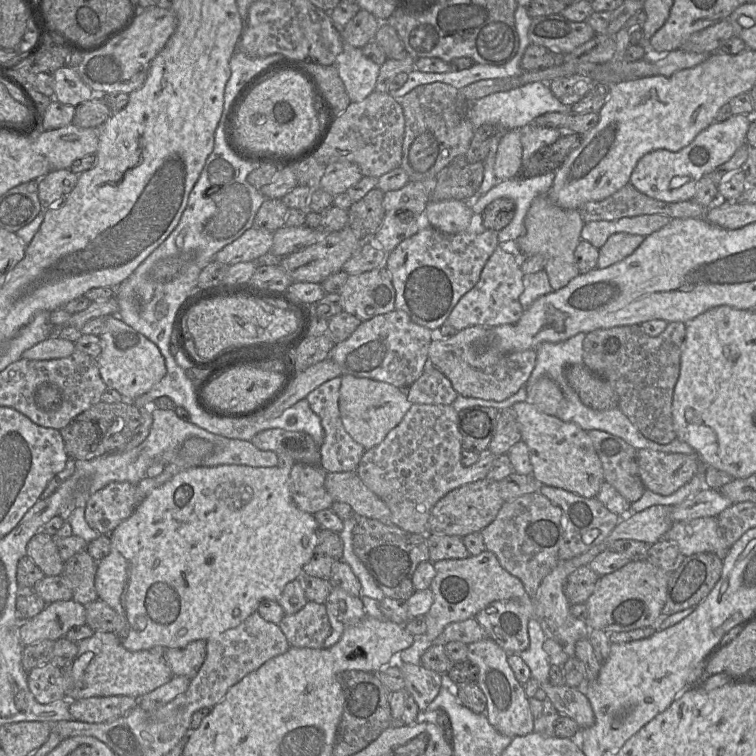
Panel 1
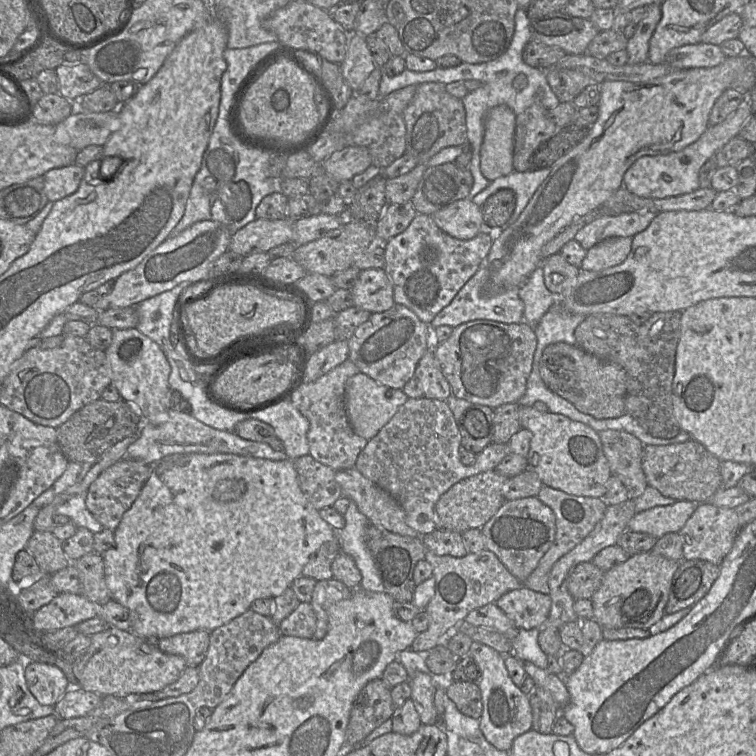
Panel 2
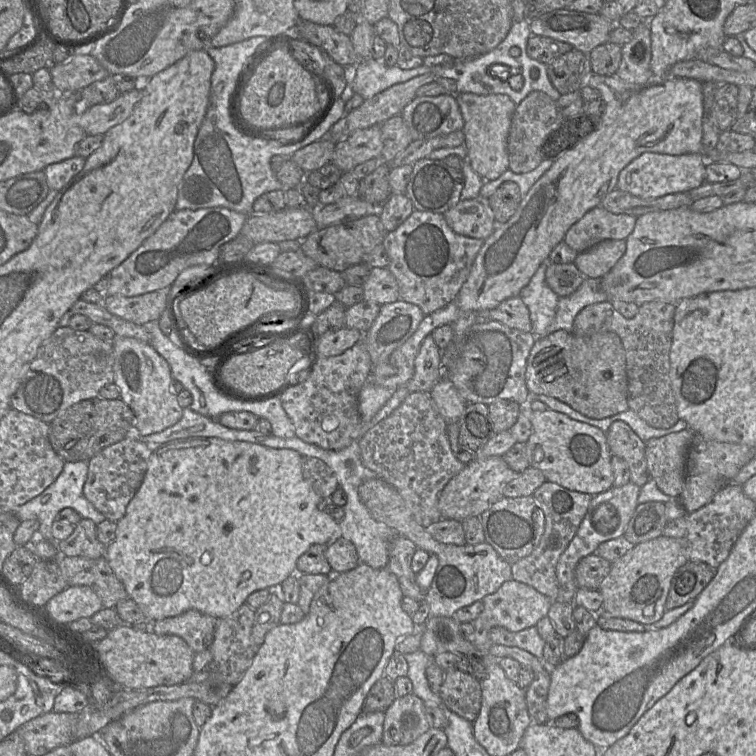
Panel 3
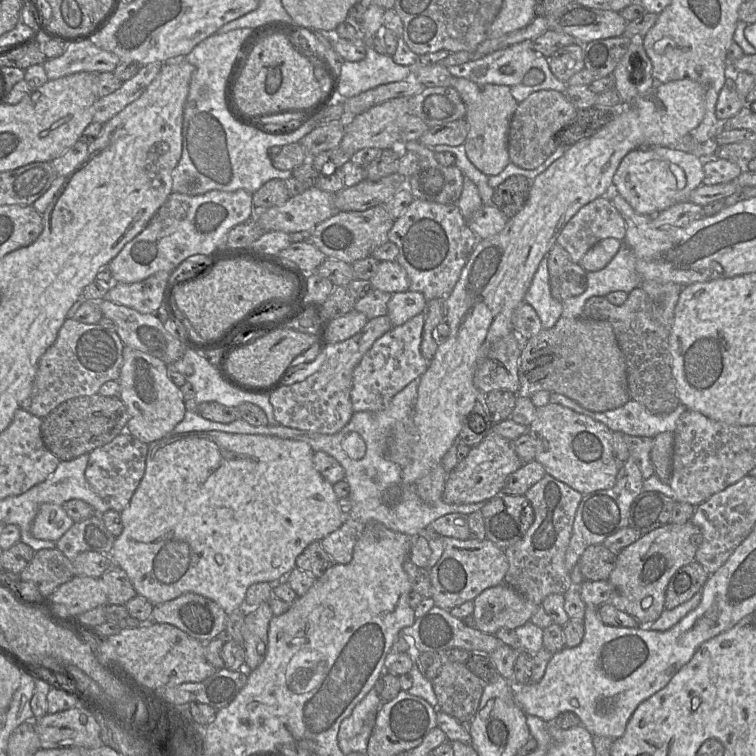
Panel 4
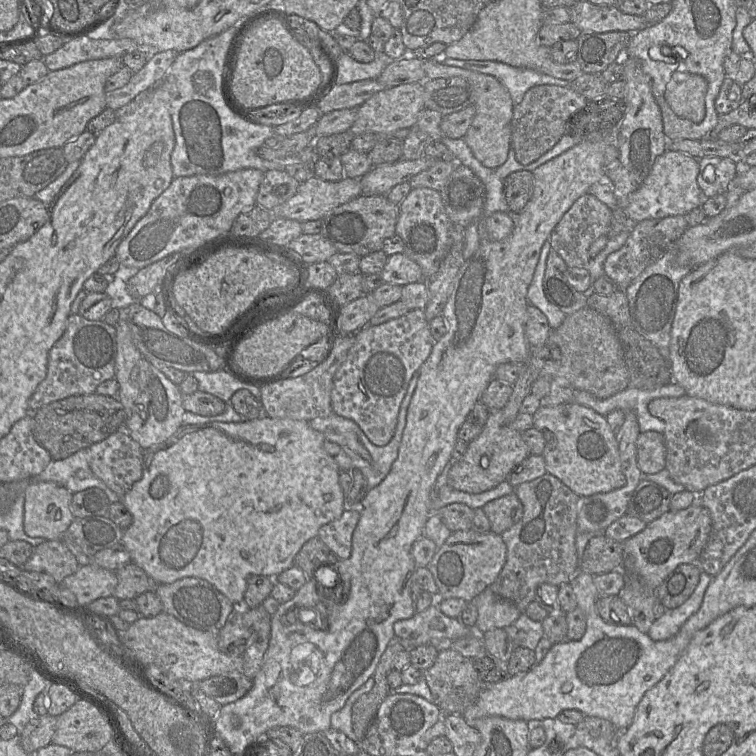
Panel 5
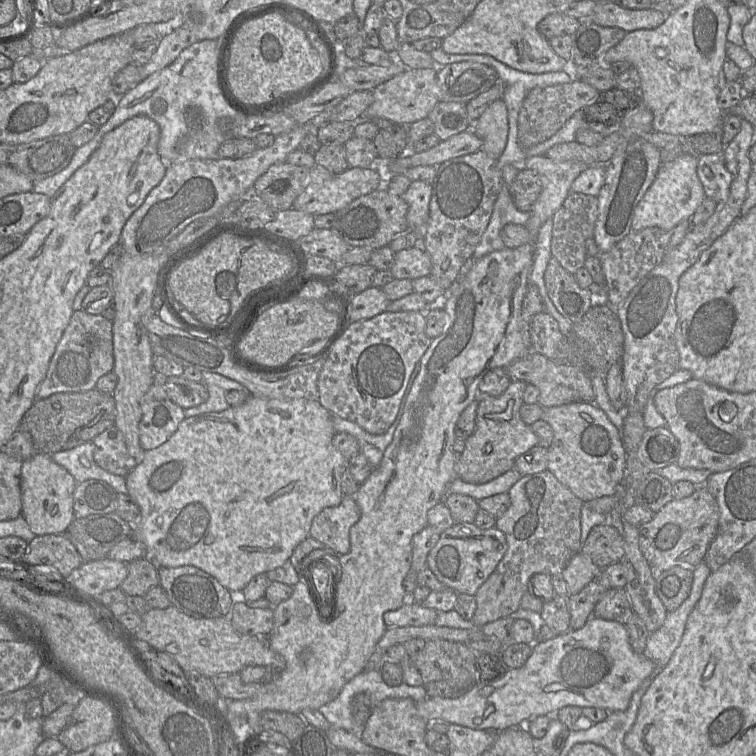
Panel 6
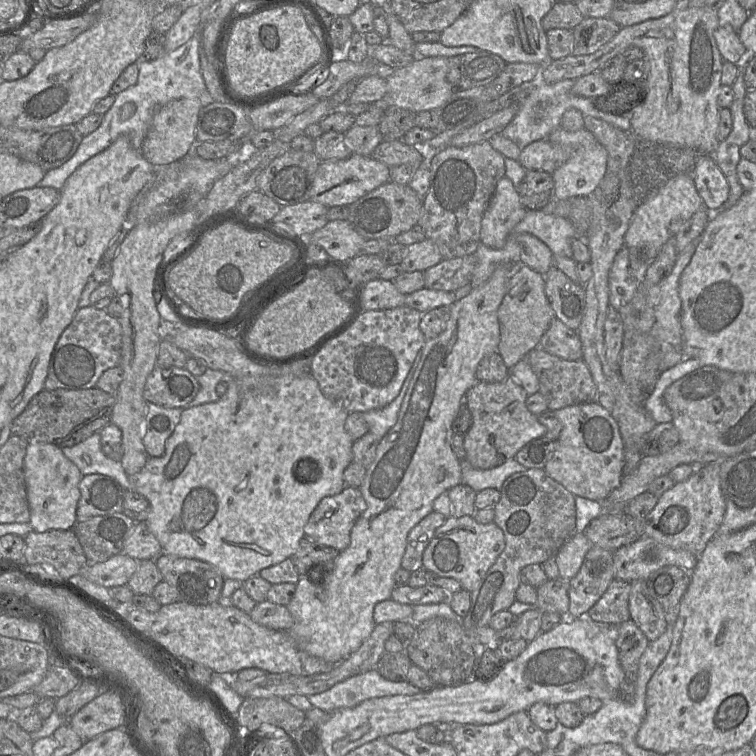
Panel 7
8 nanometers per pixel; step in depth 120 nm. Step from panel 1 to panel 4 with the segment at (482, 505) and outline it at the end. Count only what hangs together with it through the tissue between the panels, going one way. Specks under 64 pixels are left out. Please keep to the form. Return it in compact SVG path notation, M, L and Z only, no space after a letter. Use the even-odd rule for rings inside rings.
M491 429L479 444L470 448L467 457L459 461L448 474L442 500L448 504L468 504L488 501L503 493L502 489L508 476L524 464L514 452L512 442Z

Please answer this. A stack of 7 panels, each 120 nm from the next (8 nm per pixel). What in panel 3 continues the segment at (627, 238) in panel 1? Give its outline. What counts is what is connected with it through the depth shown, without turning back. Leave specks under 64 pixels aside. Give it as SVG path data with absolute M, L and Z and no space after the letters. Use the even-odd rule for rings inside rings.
M604 240L578 253L574 264L587 278L600 279L609 273L626 251L626 240Z

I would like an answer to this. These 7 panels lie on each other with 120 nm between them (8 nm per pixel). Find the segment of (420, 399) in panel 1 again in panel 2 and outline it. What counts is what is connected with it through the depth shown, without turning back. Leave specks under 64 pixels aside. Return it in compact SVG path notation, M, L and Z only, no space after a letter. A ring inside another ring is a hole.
M429 348L417 364L411 379L403 387L409 398L448 400L451 387L440 370L433 348Z

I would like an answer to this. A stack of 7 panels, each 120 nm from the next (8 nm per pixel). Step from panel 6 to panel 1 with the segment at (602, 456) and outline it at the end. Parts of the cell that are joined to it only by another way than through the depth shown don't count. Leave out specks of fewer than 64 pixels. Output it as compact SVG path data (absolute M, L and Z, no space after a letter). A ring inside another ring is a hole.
M529 402L512 406L522 441L529 449L532 475L541 485L561 488L585 498L596 497L604 482L601 461L586 431L575 423L567 423L556 416L539 411Z

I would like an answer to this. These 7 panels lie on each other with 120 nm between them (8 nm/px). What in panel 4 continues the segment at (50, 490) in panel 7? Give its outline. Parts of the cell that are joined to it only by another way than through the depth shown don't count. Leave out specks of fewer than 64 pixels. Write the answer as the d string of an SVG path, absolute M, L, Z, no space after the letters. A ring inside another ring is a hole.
M44 503L32 522L31 533L36 539L57 542L73 523L62 505Z

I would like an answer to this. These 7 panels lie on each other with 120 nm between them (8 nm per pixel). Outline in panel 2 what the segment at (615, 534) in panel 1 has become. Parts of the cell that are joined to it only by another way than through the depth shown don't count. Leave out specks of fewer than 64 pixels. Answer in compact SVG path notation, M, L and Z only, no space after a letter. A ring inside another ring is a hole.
M677 500L672 505L656 506L636 513L629 520L626 530L646 533L657 539L670 532L679 532L698 504L688 500Z

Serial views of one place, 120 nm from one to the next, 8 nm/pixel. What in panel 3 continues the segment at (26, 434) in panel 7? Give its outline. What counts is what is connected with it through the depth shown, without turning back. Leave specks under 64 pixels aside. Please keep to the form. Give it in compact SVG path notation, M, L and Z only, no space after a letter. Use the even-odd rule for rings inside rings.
M99 396L80 401L49 424L49 441L64 462L89 461L102 449L135 433L135 415L122 399L103 399Z

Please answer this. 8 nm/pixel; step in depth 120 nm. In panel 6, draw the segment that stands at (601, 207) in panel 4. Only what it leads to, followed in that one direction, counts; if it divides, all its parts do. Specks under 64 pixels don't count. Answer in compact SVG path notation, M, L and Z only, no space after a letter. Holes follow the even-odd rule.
M569 193L552 217L551 256L570 274L584 266L587 258L586 241L593 237L598 216L598 200L595 196Z

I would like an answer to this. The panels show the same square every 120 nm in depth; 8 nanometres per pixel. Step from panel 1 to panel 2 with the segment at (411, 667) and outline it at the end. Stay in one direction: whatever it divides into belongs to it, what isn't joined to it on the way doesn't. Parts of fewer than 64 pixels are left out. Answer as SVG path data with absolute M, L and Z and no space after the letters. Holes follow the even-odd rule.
M419 671L408 680L411 688L411 699L423 725L438 724L433 696L437 685L442 682L442 678L447 677L434 677Z

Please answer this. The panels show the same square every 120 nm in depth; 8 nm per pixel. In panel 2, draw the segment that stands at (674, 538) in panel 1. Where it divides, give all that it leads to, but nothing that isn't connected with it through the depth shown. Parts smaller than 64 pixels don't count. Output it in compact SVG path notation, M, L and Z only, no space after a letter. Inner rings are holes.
M707 501L699 503L678 532L683 537L683 559L699 559L721 565L723 559L732 549L741 528L735 509L718 507Z

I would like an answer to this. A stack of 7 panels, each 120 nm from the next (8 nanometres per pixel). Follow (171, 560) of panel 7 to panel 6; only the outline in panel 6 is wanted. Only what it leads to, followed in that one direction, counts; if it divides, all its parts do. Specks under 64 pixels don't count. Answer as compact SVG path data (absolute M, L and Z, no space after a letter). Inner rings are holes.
M191 565L176 568L158 568L160 586L166 591L173 606L194 618L230 616L233 594L215 577Z

